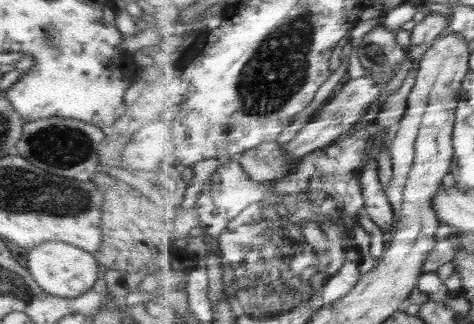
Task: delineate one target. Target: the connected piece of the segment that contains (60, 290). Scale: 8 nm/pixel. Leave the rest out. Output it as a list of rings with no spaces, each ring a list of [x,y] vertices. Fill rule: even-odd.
[[[50,241],[30,249],[26,267],[44,292],[62,298],[76,298],[90,290],[101,277],[99,263],[88,253],[66,242]]]

